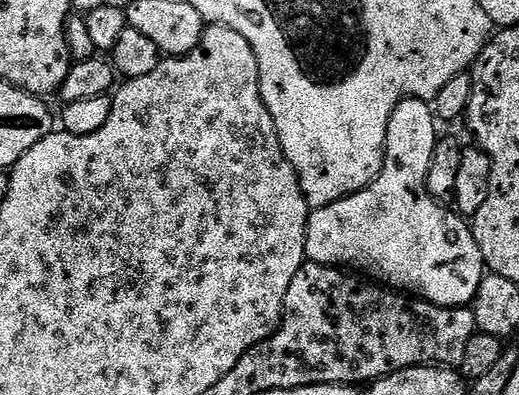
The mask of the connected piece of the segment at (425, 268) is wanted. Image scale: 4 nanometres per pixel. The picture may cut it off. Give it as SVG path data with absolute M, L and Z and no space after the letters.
M411 96L408 100L398 102L398 106L394 106L394 114L390 114L390 122L386 126L384 165L380 173L376 175L361 192L356 192L352 196L342 198L338 202L309 211L308 229L306 230L306 250L304 254L311 263L326 264L330 268L338 268L341 270L355 270L357 273L365 272L365 274L360 274L401 294L411 294L413 297L428 300L430 303L437 304L443 308L463 308L471 305L473 301L475 301L476 295L478 294L478 286L484 281L486 275L484 259L478 250L478 242L474 238L469 221L455 211L449 210L449 212L447 212L447 210L444 209L445 205L441 203L441 201L434 199L434 197L429 194L428 187L426 186L426 178L430 172L430 166L434 158L434 150L436 149L436 141L438 139L436 124L438 125L438 117L433 105L427 100L419 100Z

